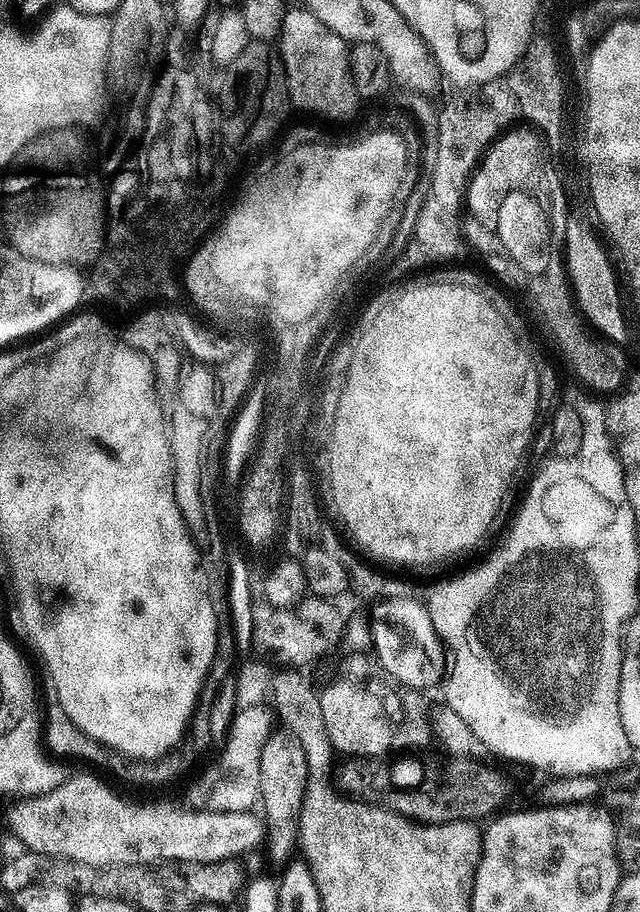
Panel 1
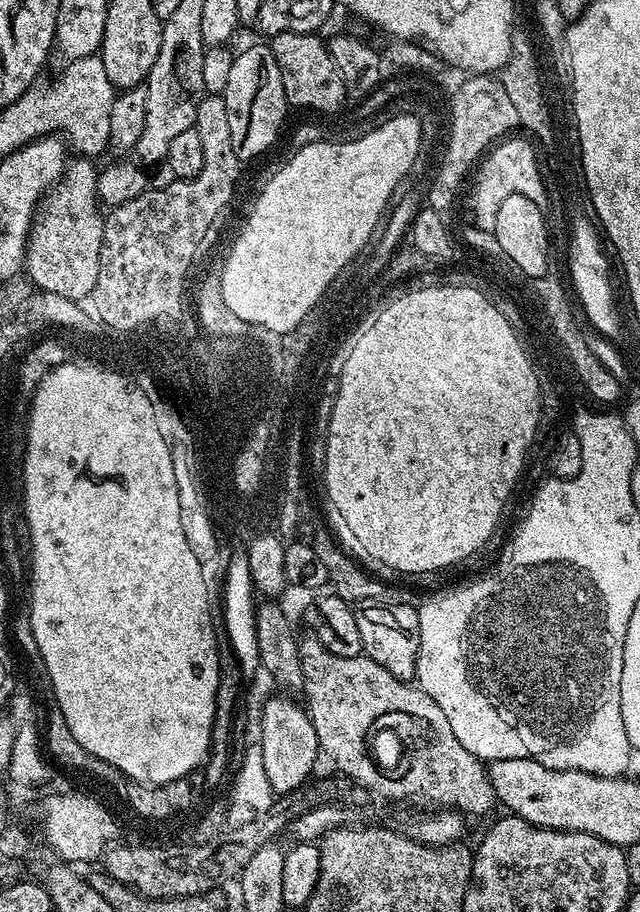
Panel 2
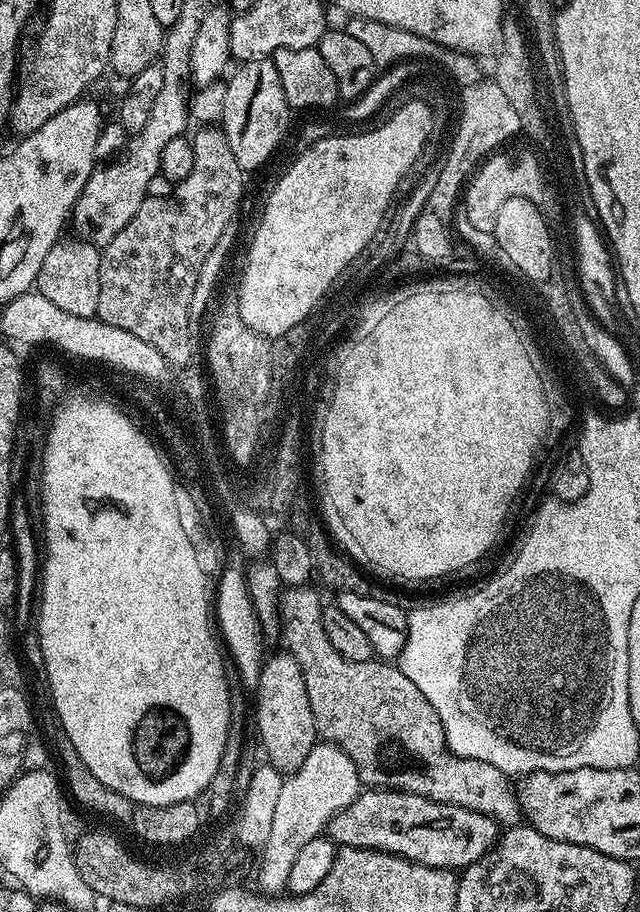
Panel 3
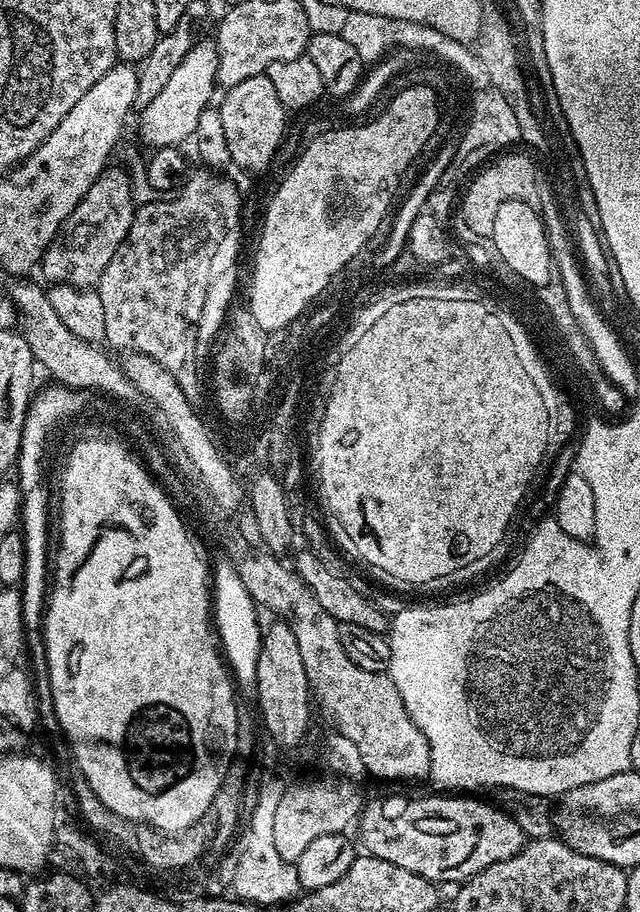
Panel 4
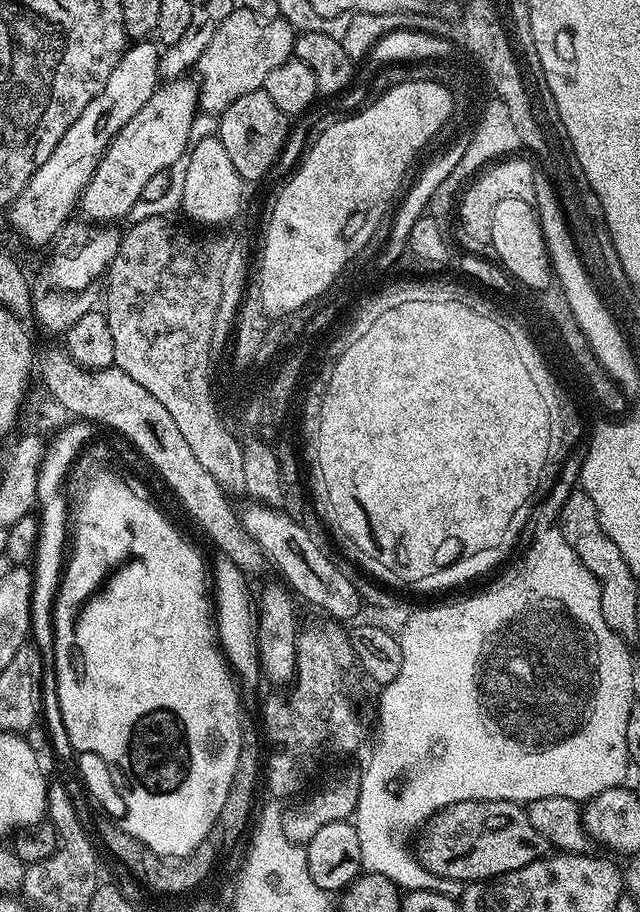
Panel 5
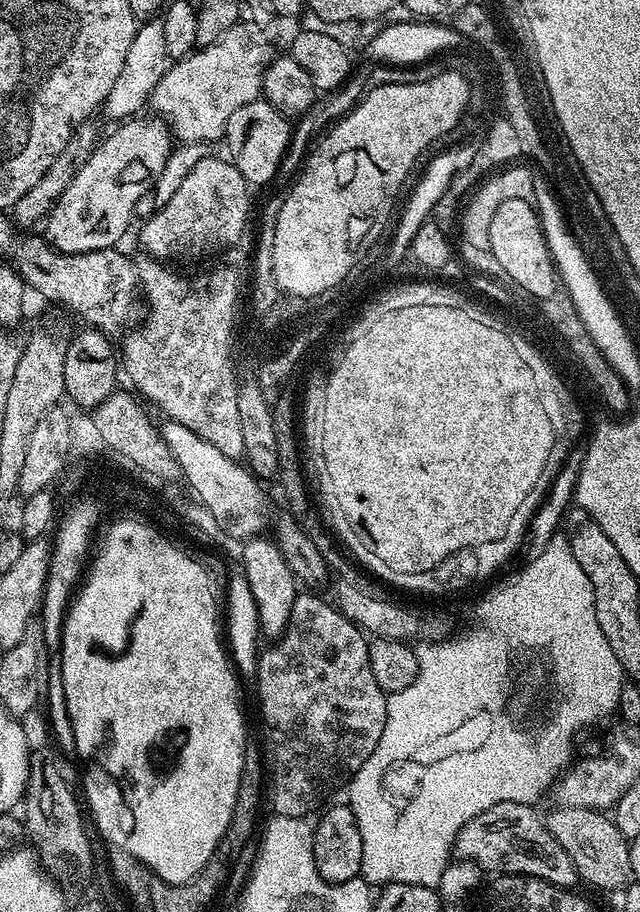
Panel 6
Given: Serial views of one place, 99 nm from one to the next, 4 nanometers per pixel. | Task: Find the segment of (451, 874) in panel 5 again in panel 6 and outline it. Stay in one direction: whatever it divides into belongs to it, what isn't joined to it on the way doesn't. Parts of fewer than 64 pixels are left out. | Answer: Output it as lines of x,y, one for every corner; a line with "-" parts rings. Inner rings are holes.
503,800
474,818
470,818
456,836
454,852
461,860
471,860
488,874
519,874
538,876
559,888
575,889
576,867
566,850
550,834
545,817
535,812
532,804

